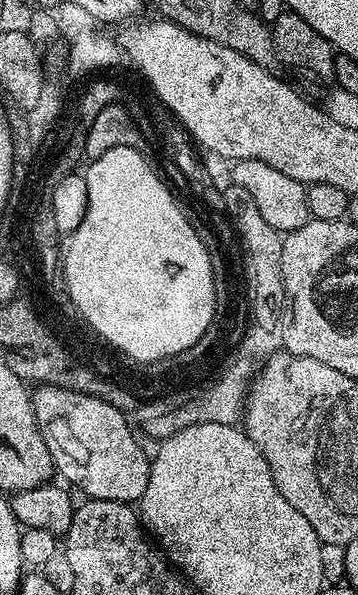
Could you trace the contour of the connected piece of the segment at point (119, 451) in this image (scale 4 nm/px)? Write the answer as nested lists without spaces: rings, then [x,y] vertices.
[[[46,385],[34,388],[31,404],[56,472],[84,491],[84,496],[130,504],[143,496],[151,459],[135,440],[124,412],[92,395]]]

